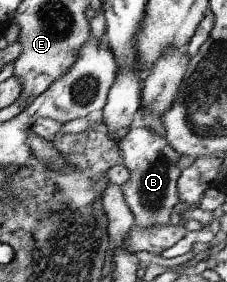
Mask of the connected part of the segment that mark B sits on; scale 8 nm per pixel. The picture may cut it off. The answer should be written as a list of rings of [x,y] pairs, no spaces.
[[[144,127],[130,128],[118,141],[117,146],[122,164],[129,171],[129,179],[119,188],[133,215],[133,226],[152,231],[152,227],[168,225],[172,208],[179,202],[176,182],[181,172],[178,169],[178,159],[181,155],[178,155],[165,139]]]

